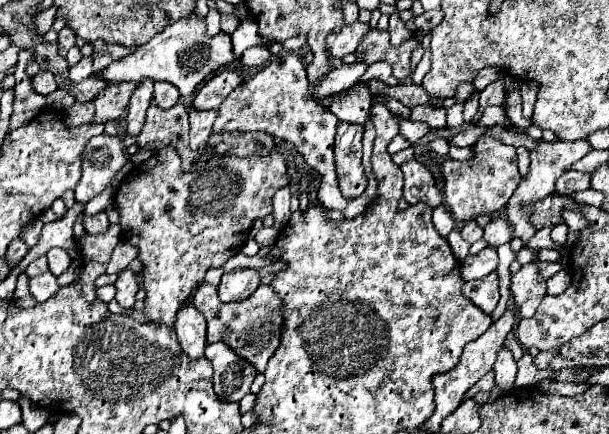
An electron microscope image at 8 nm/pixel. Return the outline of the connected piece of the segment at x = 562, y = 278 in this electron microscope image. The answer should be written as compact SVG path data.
M564 267L562 271L558 271L556 275L552 275L548 281L546 281L546 287L548 287L548 293L550 295L558 295L566 289L566 285L570 283L570 271Z

